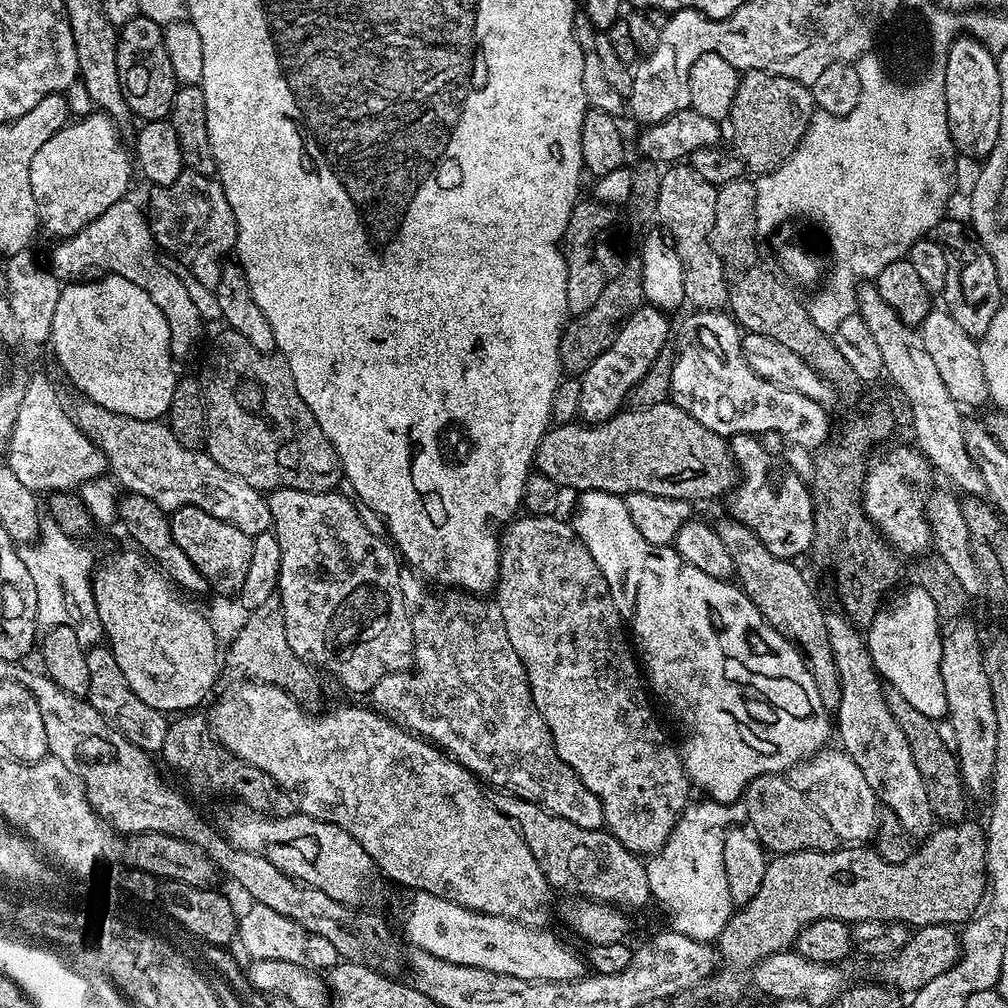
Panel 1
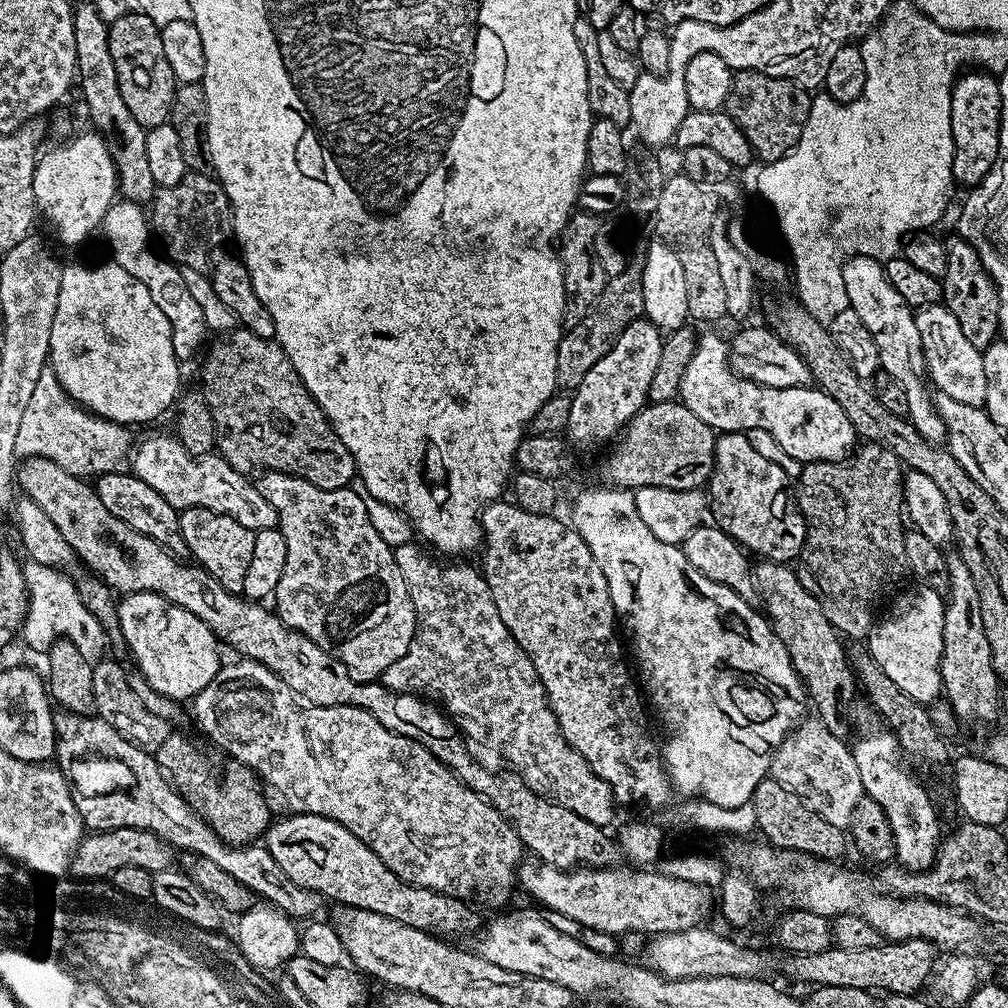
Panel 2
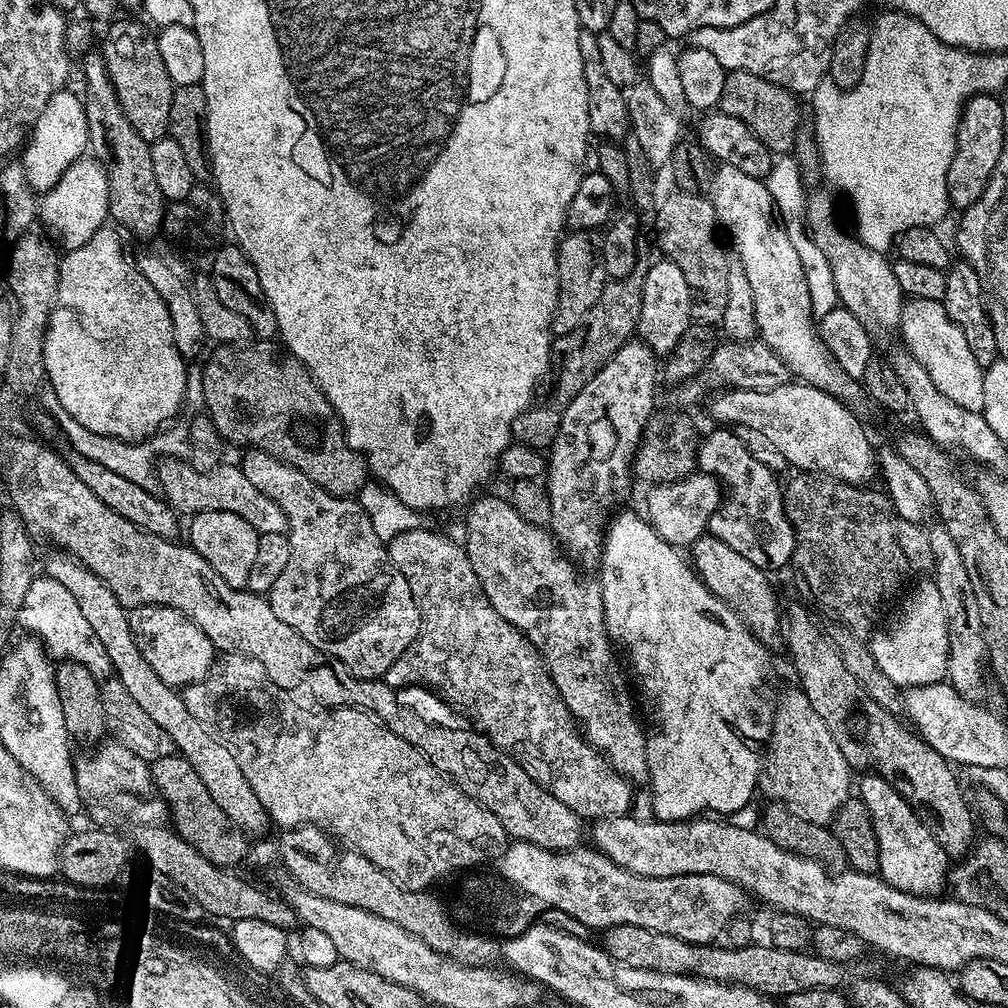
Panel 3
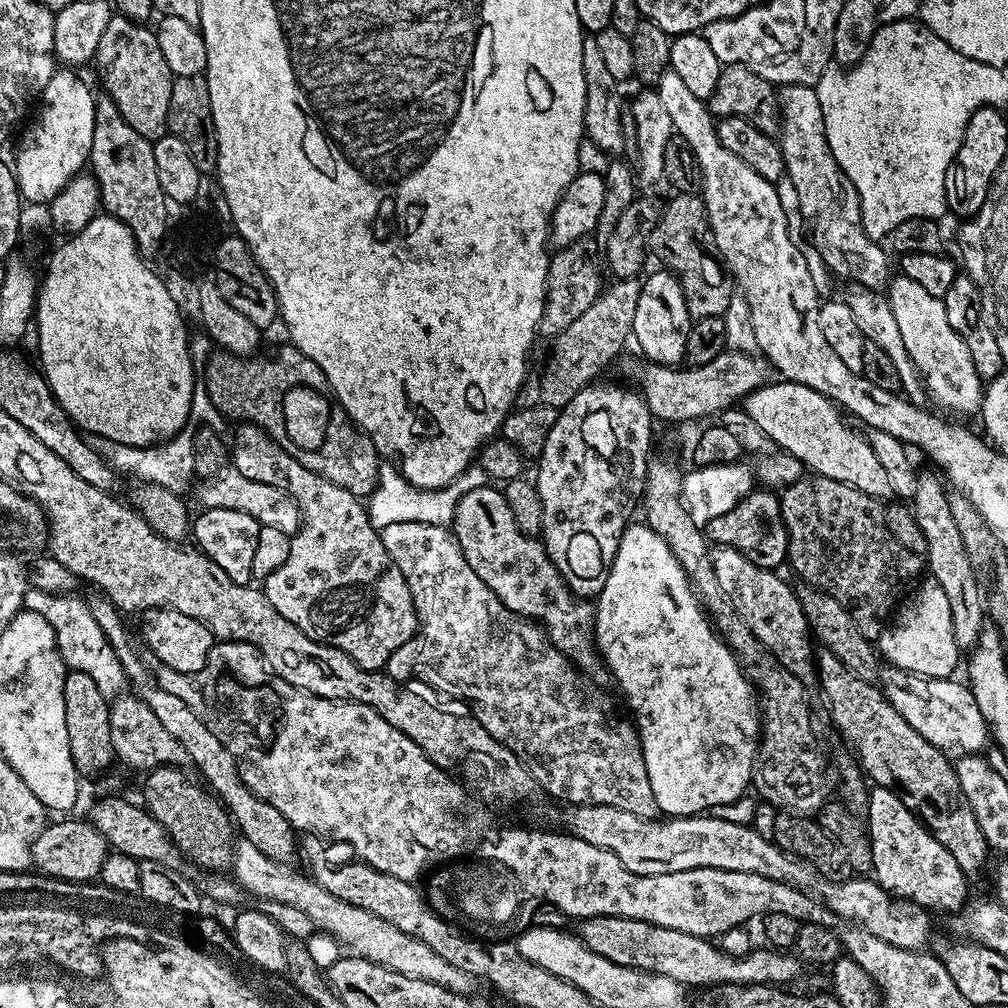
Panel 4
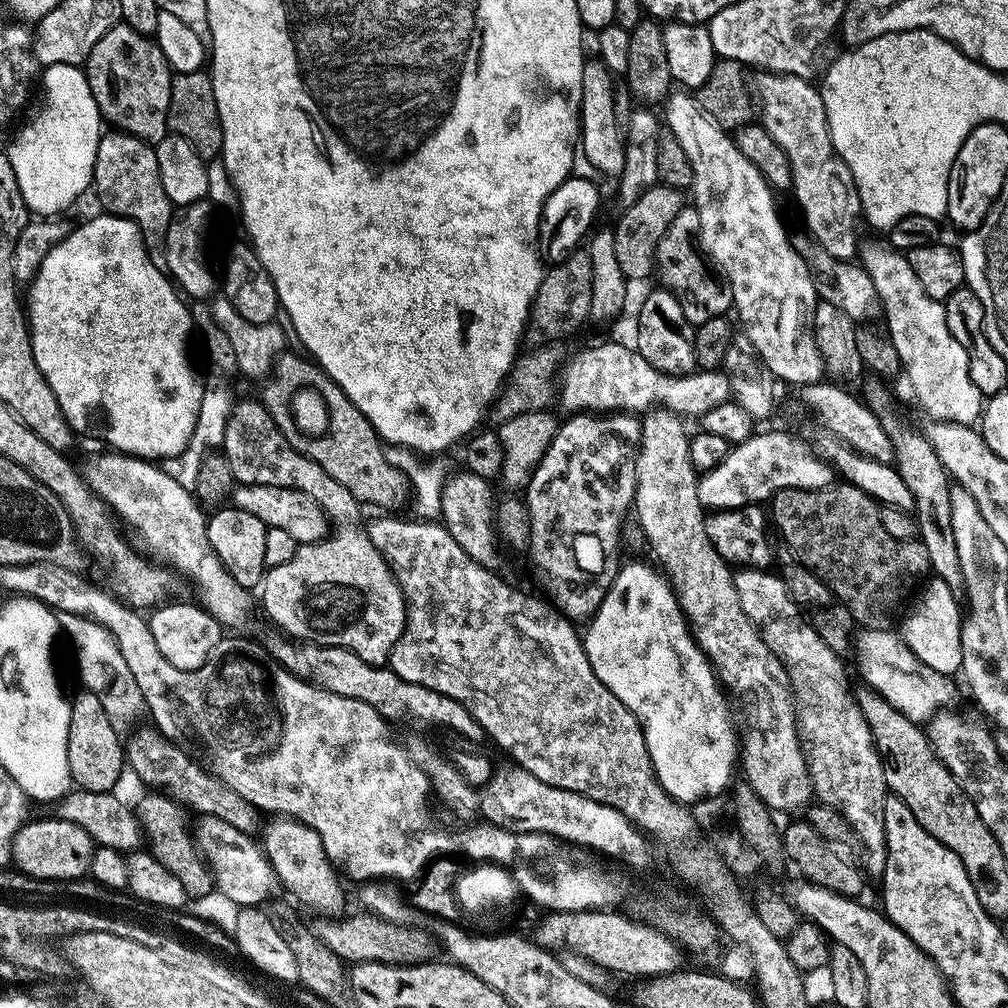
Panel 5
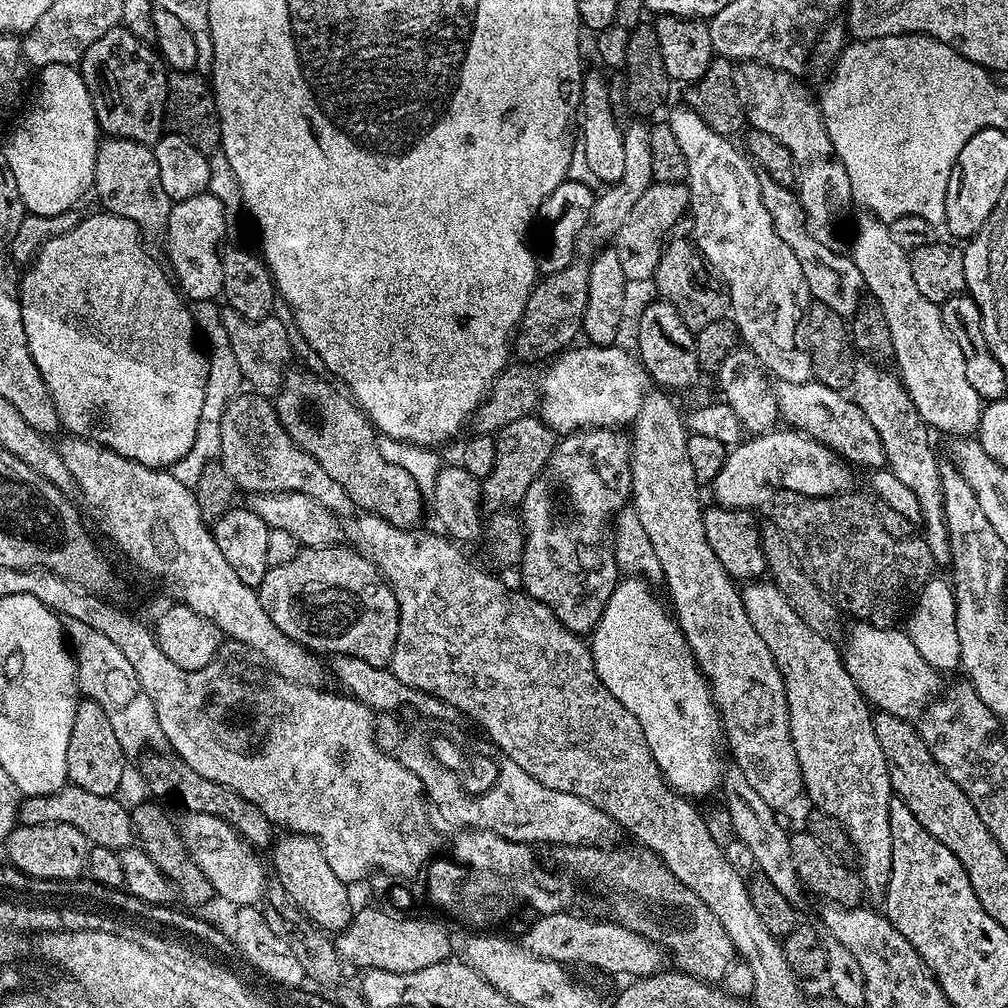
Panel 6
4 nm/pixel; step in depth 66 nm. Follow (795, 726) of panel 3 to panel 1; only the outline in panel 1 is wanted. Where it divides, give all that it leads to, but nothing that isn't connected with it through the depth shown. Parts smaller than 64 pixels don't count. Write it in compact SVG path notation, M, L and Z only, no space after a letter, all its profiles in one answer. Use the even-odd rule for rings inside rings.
M825 746L800 760L786 775L794 790L802 790L802 794L818 810L822 810L822 818L830 822L834 834L844 842L868 842L876 834L876 813L878 801L874 790L870 790L870 782L866 782L866 774L858 770L858 766L848 757L848 753L839 747Z

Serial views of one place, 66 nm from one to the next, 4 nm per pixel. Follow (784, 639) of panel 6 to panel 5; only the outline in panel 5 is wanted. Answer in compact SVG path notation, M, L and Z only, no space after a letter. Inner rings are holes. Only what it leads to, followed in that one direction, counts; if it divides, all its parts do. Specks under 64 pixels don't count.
M740 568L732 577L738 590L738 602L742 602L746 618L759 630L762 642L770 646L790 678L792 696L796 699L796 723L808 757L815 799L838 810L838 814L850 822L866 856L868 852L867 871L883 873L885 838L881 810L886 789L884 768L873 746L870 728L850 688L848 692L845 661L815 633L784 581L772 574L758 568Z

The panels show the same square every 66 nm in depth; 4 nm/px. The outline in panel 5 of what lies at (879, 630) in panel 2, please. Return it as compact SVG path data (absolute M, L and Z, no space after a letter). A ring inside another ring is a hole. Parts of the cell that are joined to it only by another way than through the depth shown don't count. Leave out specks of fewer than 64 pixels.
M935 578L925 579L919 592L911 601L912 609L911 604L907 609L908 617L901 622L900 628L898 624L898 635L923 664L930 666L930 670L938 670L938 674L943 676L955 677L962 666L961 601L960 604L956 601L957 593L952 592L946 582Z

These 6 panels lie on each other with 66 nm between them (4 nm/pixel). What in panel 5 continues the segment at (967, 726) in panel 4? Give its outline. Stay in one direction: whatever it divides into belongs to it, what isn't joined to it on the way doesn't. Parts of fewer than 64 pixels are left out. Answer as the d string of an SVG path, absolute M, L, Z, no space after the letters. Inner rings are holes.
M864 630L859 633L854 644L854 657L860 663L860 676L865 685L875 690L894 710L906 714L921 726L937 713L951 709L952 699L956 696L956 680L950 676L938 674L938 670L930 670L918 657L904 645L895 631Z

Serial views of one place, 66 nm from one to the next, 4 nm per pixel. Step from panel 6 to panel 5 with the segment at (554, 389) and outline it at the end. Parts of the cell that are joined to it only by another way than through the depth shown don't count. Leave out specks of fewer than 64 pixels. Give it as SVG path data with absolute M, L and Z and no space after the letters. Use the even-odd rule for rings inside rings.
M602 344L580 353L567 365L562 376L562 400L568 410L592 410L596 396L592 388L609 388L614 395L625 392L623 407L629 413L640 414L645 410L663 410L675 413L681 418L701 418L730 400L732 381L720 370L697 370L684 376L671 376L658 371L635 347L624 344ZM572 364L572 365L571 365ZM644 408L644 409L643 409ZM641 411L641 412L640 412Z

